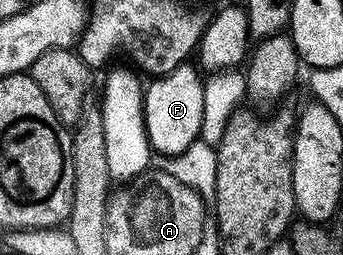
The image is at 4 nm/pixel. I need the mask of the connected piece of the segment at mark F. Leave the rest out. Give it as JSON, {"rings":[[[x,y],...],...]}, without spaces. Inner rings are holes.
{"rings":[[[184,63],[172,73],[156,76],[151,81],[152,85],[148,84],[145,89],[143,118],[147,124],[147,137],[151,140],[152,150],[163,157],[175,157],[181,151],[185,151],[185,147],[189,147],[200,136],[204,82],[201,77],[199,79],[200,70],[195,67],[190,69],[189,66],[190,64]]]}

